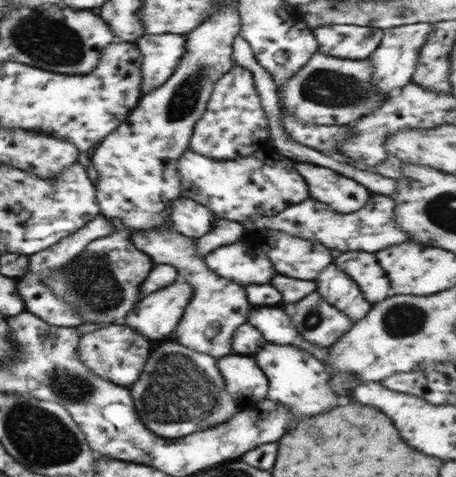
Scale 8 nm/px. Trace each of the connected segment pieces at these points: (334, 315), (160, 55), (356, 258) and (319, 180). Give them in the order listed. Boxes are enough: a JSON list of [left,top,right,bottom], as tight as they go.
[[284,290,354,347],[136,34,187,94],[333,251,388,304],[294,161,372,213]]

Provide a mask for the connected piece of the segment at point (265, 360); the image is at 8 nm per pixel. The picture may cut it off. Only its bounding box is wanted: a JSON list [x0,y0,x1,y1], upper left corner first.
[252,342,336,422]

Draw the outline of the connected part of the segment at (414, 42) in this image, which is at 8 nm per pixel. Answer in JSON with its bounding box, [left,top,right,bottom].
[371,22,432,94]

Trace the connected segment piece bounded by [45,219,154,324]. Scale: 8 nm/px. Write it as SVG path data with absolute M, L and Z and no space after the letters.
M110 219L108 221L114 226L114 233L88 244L80 254L80 261L70 264L60 273L50 275L45 280L45 284L51 288L51 291L59 296L59 299L63 300L64 303L70 304L73 310L78 310L77 313L85 319L85 322L96 324L121 323L124 321L125 316L137 305L142 283L154 267L152 258L131 243L134 230L126 227L120 219Z

